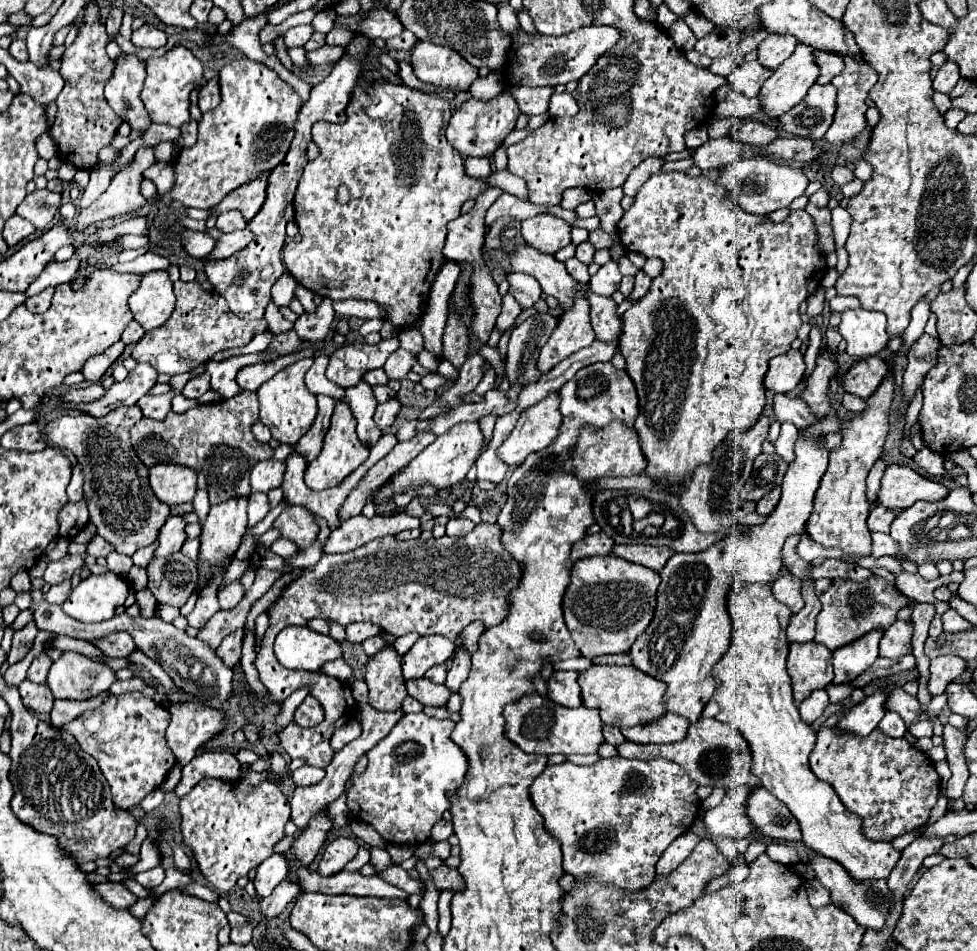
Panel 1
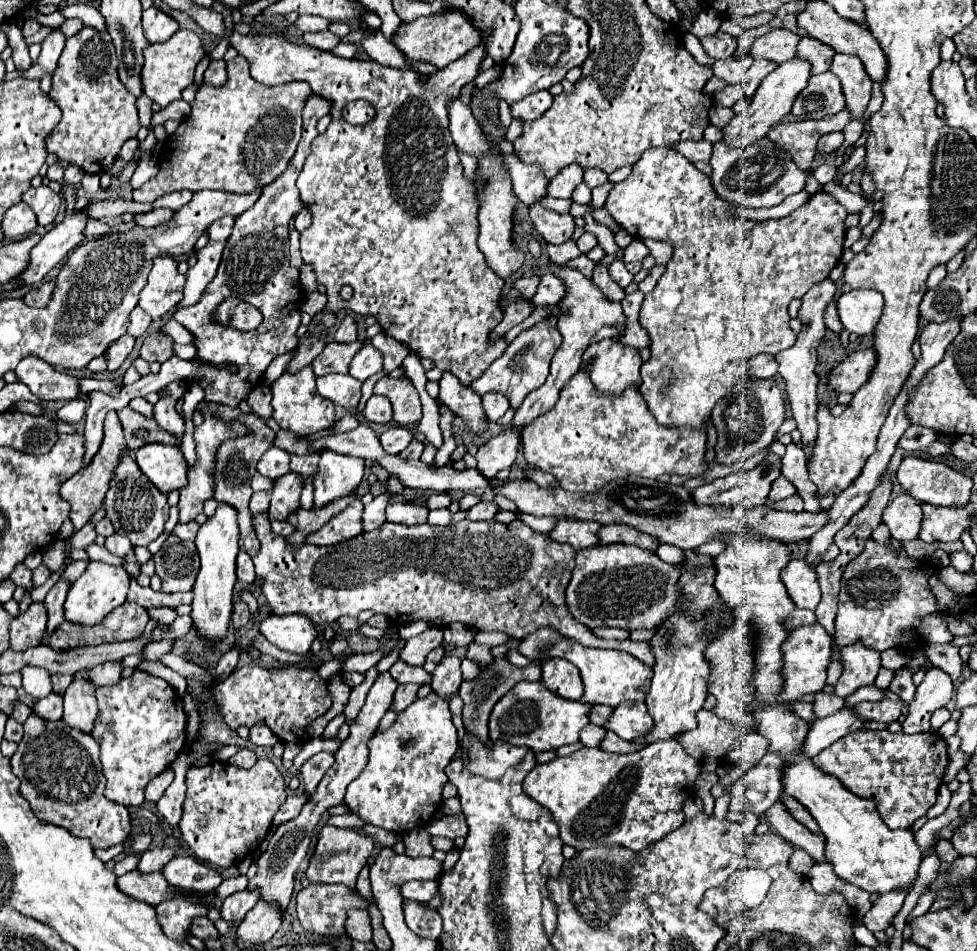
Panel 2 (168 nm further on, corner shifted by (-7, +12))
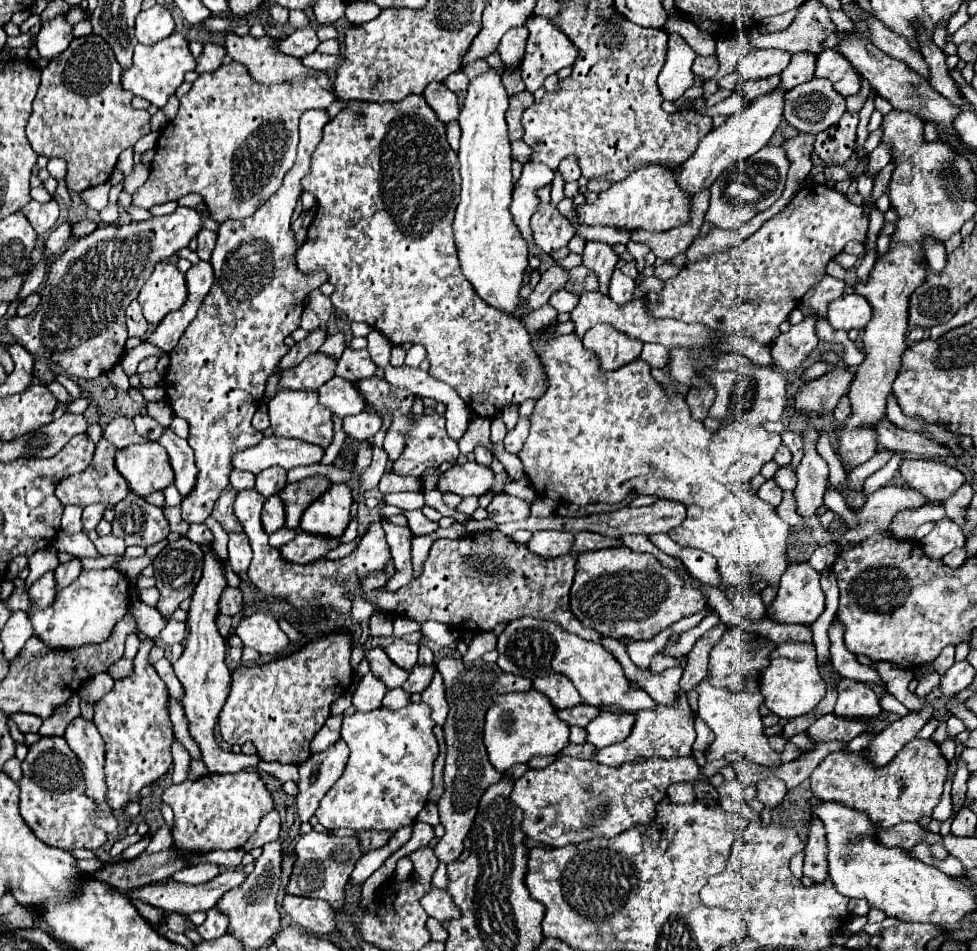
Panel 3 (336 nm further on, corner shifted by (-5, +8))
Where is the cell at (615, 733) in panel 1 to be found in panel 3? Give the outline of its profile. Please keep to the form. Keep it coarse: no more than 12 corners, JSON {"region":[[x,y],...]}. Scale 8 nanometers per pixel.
{"region":[[578,704],[558,710],[568,726],[586,728],[602,710]]}

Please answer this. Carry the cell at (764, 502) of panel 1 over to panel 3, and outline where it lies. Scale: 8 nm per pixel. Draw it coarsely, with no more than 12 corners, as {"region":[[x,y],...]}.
{"region":[[774,480],[760,486],[758,496],[768,504],[782,502],[782,488]]}

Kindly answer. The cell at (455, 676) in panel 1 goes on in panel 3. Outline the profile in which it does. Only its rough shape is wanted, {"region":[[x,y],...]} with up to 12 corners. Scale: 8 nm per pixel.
{"region":[[438,670],[422,692],[432,720],[442,726],[448,716],[446,686]]}

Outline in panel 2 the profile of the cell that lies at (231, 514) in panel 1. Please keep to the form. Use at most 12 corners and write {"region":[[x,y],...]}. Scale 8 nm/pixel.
{"region":[[218,504],[200,526],[190,618],[220,642],[236,584],[236,510]]}

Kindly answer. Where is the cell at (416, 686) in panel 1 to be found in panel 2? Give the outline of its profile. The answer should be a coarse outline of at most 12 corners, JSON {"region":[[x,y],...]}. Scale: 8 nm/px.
{"region":[[402,660],[394,662],[390,676],[398,684],[430,684],[432,676]]}

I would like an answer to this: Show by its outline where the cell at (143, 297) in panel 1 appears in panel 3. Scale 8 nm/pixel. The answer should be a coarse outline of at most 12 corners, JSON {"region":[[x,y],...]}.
{"region":[[156,264],[138,302],[160,324],[186,302],[184,274]]}

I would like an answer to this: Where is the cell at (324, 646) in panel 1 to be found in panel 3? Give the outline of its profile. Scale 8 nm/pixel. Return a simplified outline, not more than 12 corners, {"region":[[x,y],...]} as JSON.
{"region":[[256,612],[234,630],[260,654],[282,654],[290,638],[272,614]]}

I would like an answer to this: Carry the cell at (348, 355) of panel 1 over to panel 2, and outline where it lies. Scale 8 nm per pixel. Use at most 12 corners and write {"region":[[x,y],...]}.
{"region":[[328,342],[310,366],[316,376],[348,374],[362,342]]}

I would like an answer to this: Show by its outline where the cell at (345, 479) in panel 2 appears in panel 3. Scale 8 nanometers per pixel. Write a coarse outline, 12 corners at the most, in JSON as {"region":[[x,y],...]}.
{"region":[[332,484],[304,510],[300,530],[342,536],[354,498]]}

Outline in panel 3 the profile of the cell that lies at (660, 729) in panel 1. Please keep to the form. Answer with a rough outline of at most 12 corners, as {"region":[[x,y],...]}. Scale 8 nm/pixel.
{"region":[[600,712],[588,726],[588,742],[606,748],[634,728],[634,714]]}

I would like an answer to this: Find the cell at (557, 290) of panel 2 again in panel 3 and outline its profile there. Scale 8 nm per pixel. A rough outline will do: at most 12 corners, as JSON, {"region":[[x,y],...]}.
{"region":[[566,290],[554,292],[548,304],[558,312],[572,312],[578,296]]}

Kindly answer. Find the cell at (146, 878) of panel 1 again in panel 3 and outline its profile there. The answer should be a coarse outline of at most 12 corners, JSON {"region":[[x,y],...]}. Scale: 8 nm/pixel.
{"region":[[218,864],[186,866],[170,878],[204,884],[220,874]]}

